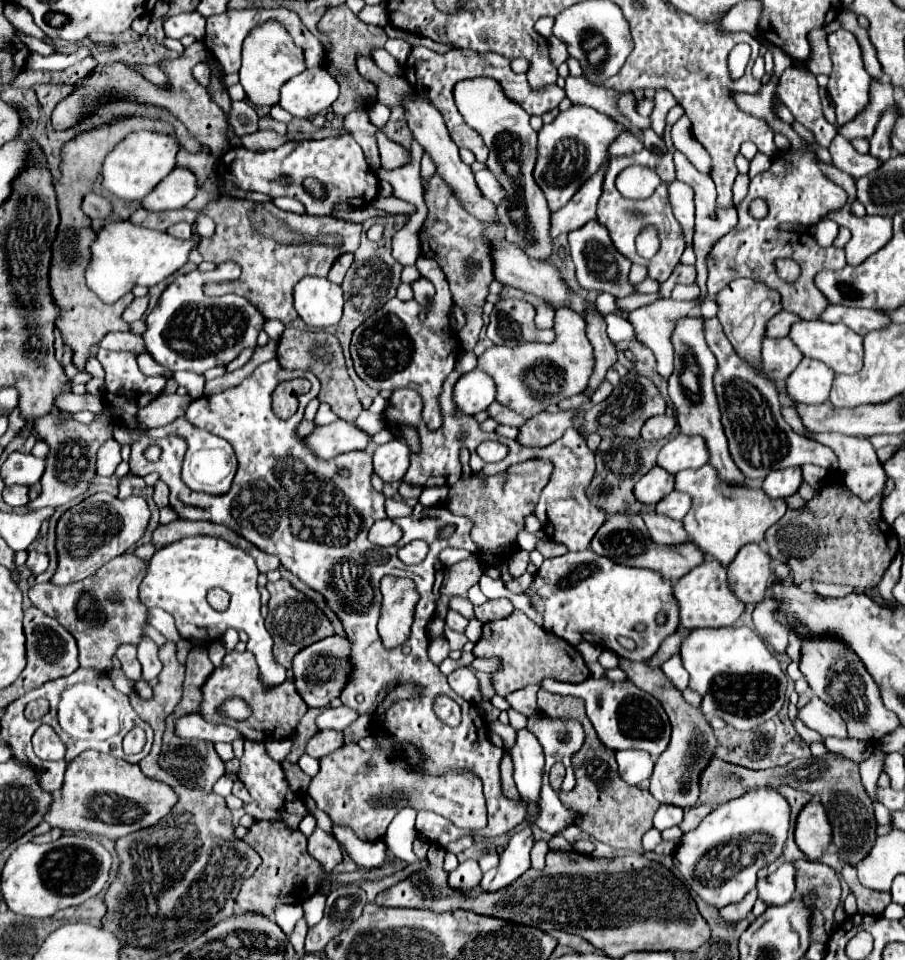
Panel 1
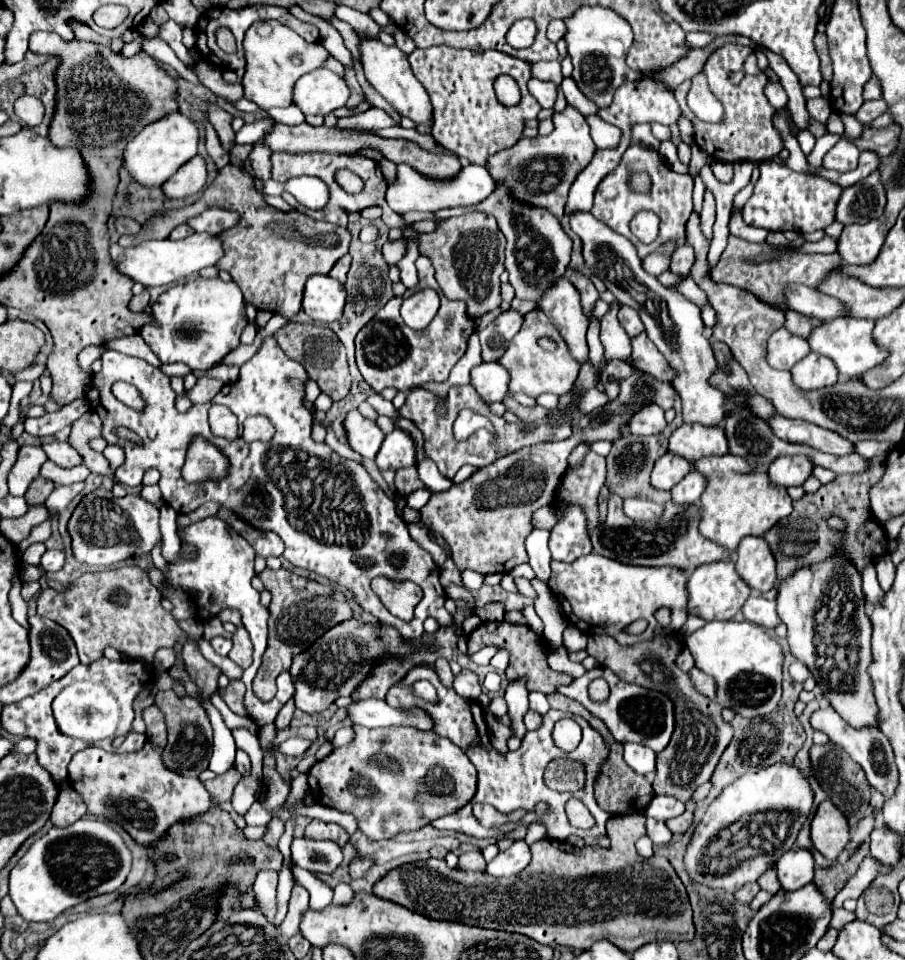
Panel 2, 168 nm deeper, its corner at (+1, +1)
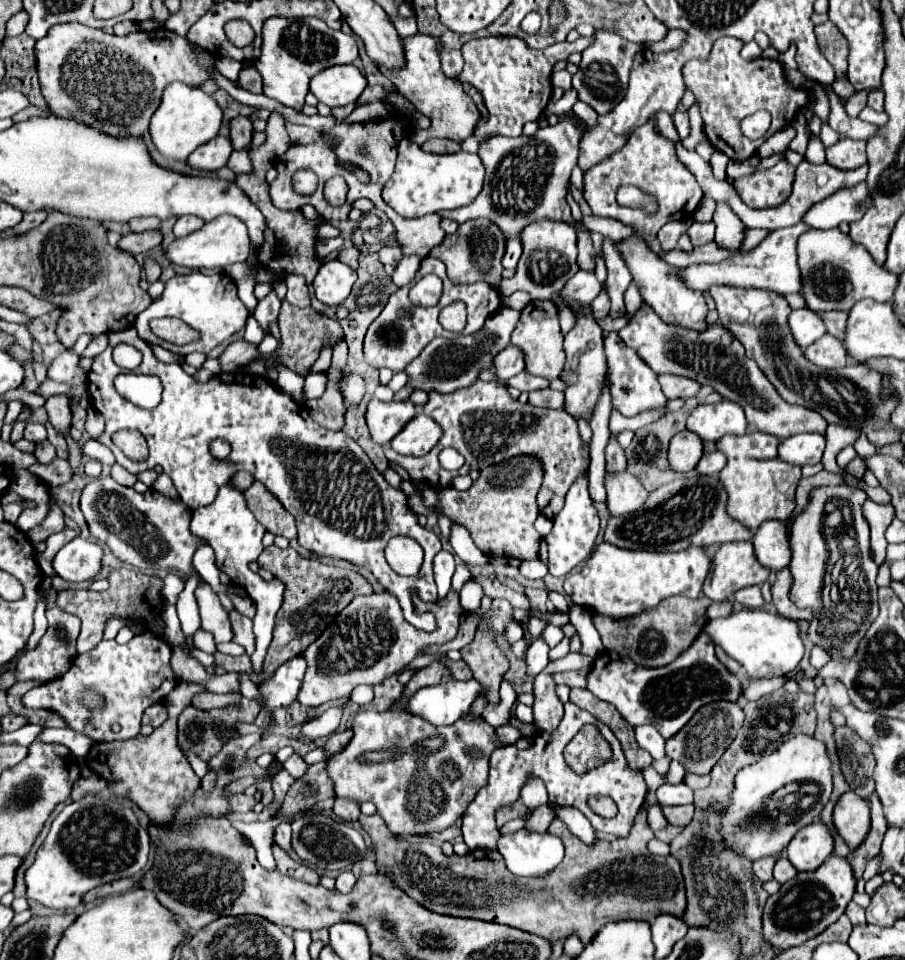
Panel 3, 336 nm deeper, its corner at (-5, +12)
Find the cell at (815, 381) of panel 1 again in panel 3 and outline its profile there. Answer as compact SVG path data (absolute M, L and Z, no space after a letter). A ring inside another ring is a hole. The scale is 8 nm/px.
M828 333L824 337L820 337L818 341L814 341L810 347L806 347L804 353L814 365L824 367L824 369L838 369L848 363L846 347L842 345L840 339L828 335Z

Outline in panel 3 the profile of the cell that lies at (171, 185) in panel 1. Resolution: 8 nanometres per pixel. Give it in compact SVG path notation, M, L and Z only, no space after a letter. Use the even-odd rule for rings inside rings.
M218 135L214 139L210 139L206 145L198 147L194 153L190 153L188 161L192 167L204 169L204 171L216 171L228 163L232 151L234 151L234 147L232 147L230 137Z

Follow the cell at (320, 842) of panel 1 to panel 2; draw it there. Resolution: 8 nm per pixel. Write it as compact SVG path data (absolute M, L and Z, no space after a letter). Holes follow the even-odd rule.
M312 820L304 830L304 838L306 840L332 840L338 846L344 846L350 836L336 824L328 824L328 822L322 822L322 820Z

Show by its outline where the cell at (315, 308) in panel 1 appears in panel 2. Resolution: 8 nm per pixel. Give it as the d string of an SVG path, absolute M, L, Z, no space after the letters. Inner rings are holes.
M310 276L304 288L304 312L322 324L336 322L344 310L344 286L330 276Z

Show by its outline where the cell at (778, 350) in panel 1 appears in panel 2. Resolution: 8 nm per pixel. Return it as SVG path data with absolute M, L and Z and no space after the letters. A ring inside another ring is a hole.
M786 328L776 330L768 338L768 364L776 370L790 370L798 360L810 354L808 342L804 338L792 336Z

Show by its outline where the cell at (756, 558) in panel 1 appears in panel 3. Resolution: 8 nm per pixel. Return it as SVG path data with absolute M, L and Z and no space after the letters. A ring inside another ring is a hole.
M766 521L758 527L754 533L754 551L758 561L772 569L784 569L790 563L792 549L790 549L790 537L788 537L788 525L782 521Z

